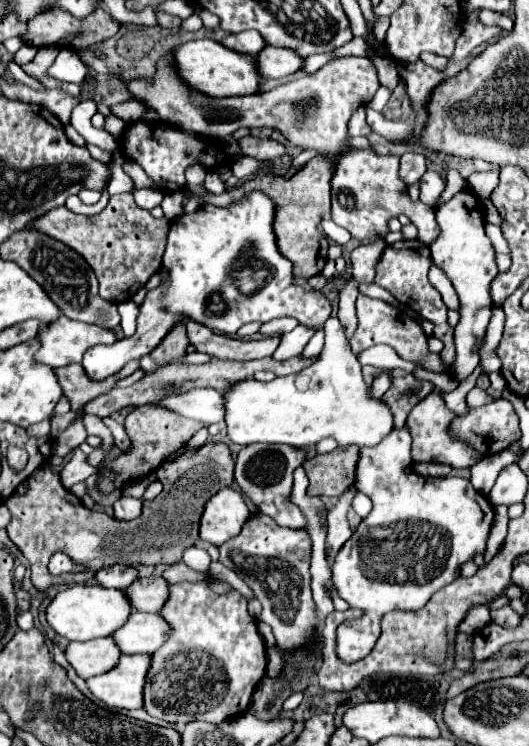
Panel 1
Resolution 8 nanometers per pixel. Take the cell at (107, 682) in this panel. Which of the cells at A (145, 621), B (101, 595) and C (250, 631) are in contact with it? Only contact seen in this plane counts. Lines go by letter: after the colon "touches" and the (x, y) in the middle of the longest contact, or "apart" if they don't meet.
A: touches (138, 653)
B: apart
C: touches (145, 680)

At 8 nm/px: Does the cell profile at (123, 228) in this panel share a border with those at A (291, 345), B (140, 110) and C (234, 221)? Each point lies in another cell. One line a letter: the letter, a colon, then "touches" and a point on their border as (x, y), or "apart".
A: apart
B: apart
C: touches (165, 243)

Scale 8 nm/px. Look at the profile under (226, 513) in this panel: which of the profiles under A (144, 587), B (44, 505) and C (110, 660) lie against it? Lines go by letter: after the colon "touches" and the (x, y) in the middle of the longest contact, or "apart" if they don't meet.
A: apart
B: touches (205, 505)
C: apart

